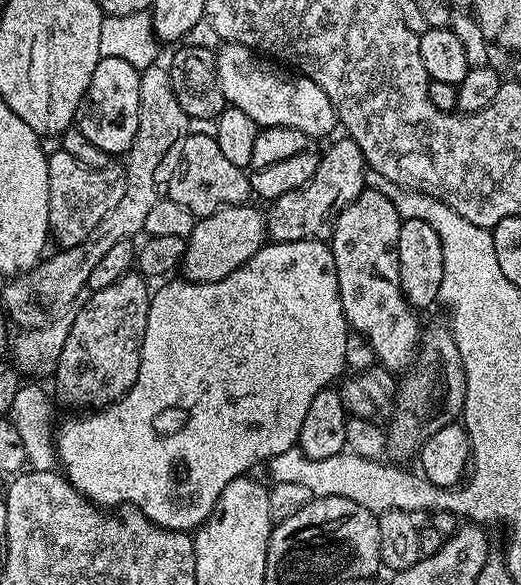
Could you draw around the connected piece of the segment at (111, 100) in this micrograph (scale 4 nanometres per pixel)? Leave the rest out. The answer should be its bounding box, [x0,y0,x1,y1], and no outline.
[75,57,141,157]

